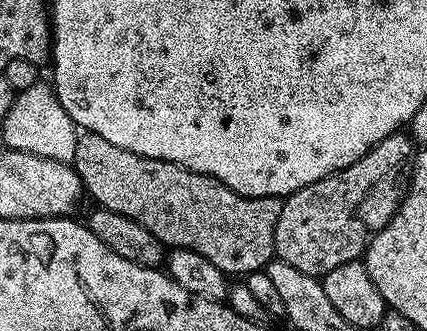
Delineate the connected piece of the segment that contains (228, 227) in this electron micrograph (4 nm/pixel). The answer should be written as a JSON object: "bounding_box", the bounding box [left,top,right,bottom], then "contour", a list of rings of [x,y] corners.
{"bounding_box":[72,131,282,277],"contour":[[[91,131],[79,134],[72,166],[99,208],[139,222],[167,248],[208,257],[228,277],[263,270],[275,258],[274,229],[282,208],[279,196],[253,199],[237,195],[212,177],[120,149]]]}

